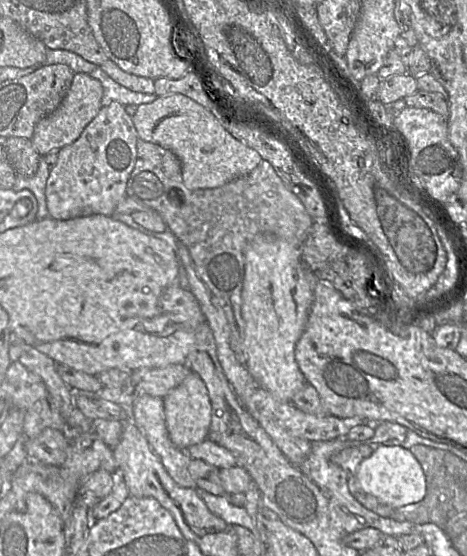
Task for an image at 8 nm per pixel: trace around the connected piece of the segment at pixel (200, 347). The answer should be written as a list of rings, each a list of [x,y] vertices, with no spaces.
[[[203,321],[197,329],[195,344],[187,356],[185,365],[191,372],[200,376],[208,390],[212,413],[206,439],[229,450],[236,459],[236,465],[246,470],[251,476],[255,487],[259,490],[261,496],[268,497],[288,520],[292,520],[293,522],[307,522],[316,519],[323,511],[325,511],[329,504],[328,497],[313,481],[310,480],[310,478],[302,473],[299,467],[293,465],[289,461],[265,430],[239,403],[222,370],[217,357],[216,344],[212,331],[205,321]]]

